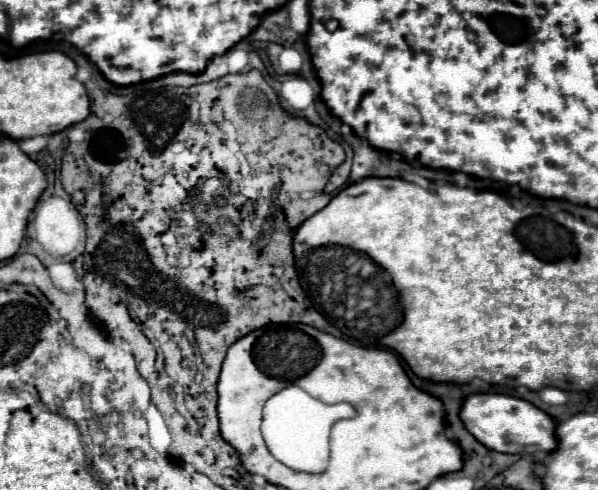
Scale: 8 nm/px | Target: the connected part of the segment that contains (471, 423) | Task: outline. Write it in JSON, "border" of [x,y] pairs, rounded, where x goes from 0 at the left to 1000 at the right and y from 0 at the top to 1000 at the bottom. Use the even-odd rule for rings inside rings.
{"border":[[[789,804],[776,816],[769,853],[783,882],[813,914],[843,927],[923,927],[933,914],[926,894],[930,857],[893,824],[846,804]]]}

